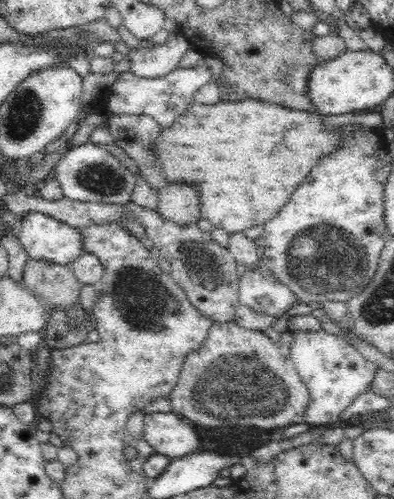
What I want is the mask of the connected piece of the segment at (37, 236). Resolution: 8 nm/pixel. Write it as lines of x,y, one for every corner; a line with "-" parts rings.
37,212
20,217
19,222
18,240
31,260
65,265
84,253
79,228

